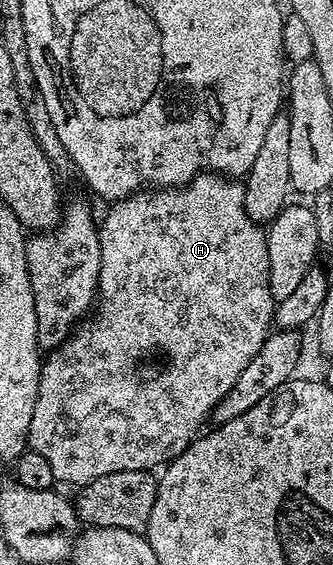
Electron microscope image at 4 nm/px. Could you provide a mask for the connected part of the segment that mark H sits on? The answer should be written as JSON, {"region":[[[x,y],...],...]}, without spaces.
{"region":[[[204,171],[185,185],[155,187],[150,191],[133,193],[114,202],[108,209],[111,210],[101,217],[99,225],[101,271],[97,304],[67,340],[46,354],[39,370],[37,407],[33,407],[33,419],[27,432],[29,449],[49,463],[56,482],[64,481],[74,487],[88,485],[93,479],[101,479],[101,475],[113,475],[113,471],[151,471],[156,468],[154,465],[166,466],[174,457],[184,453],[188,445],[200,436],[202,425],[208,424],[211,410],[221,403],[225,395],[229,395],[241,371],[249,367],[249,359],[261,351],[261,343],[265,343],[268,333],[272,332],[277,304],[269,291],[267,235],[264,226],[245,211],[245,191],[238,180],[214,171]]]}

